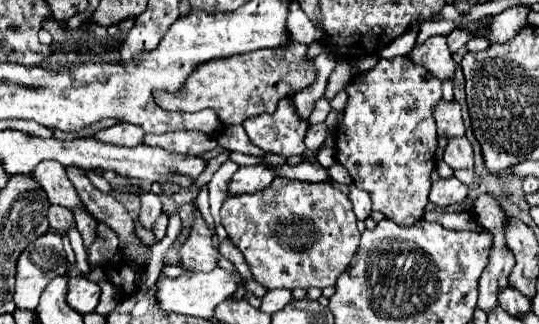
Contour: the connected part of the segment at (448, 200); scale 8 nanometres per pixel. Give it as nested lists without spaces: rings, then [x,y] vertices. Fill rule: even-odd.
[[[456,178],[452,180],[438,180],[432,184],[432,190],[430,190],[430,202],[440,206],[440,208],[448,208],[448,206],[456,206],[456,204],[462,204],[466,200],[466,192],[468,188],[458,182]]]

